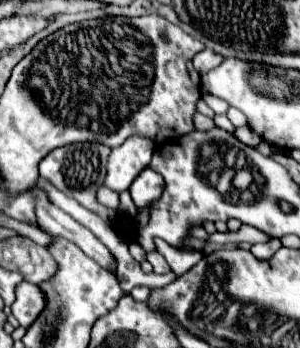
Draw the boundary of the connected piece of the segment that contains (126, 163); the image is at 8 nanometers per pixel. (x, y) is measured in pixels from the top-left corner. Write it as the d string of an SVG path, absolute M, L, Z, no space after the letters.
M131 135L123 145L115 147L107 161L105 185L117 193L129 189L133 179L151 163L155 143L143 139L143 135Z

